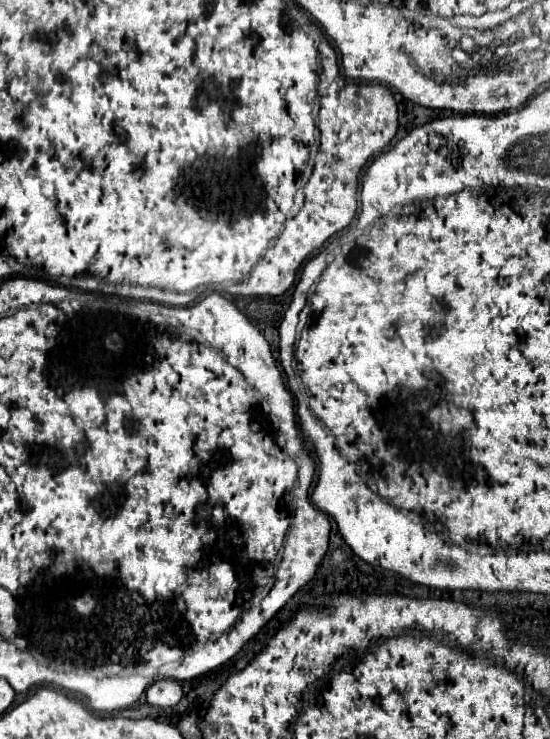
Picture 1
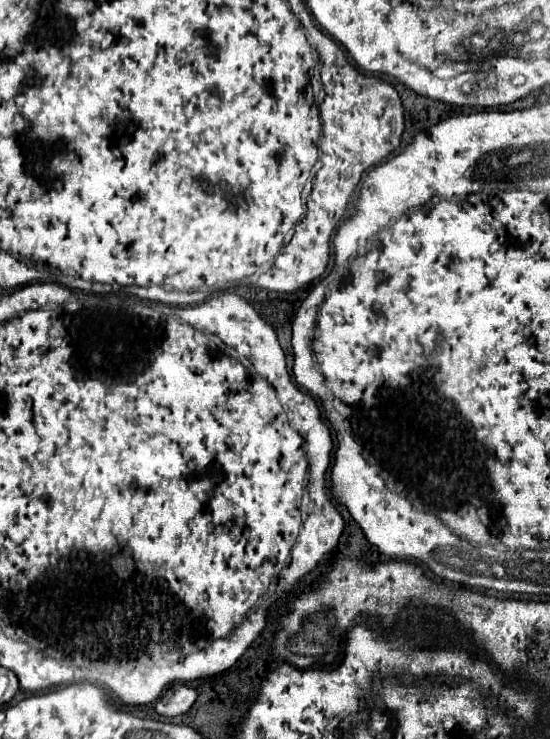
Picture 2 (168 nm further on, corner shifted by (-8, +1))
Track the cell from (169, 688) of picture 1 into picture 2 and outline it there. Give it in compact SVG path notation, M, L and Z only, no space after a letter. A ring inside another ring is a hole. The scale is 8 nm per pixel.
M170 685L162 697L154 703L154 709L156 713L160 715L166 715L166 717L176 717L176 715L182 715L186 713L192 703L196 701L196 691L188 685Z

